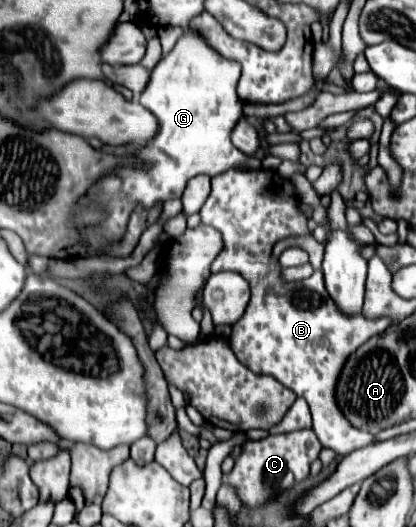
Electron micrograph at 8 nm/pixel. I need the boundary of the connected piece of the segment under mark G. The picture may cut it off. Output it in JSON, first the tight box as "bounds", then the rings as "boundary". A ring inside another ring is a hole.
{"bounds":[82,30,260,250],"boundary":[[[186,30],[176,46],[158,62],[146,90],[138,98],[138,102],[158,116],[160,122],[158,136],[138,152],[138,158],[152,162],[154,166],[148,172],[138,168],[122,168],[108,174],[82,197],[84,206],[88,202],[98,202],[108,212],[108,218],[100,228],[90,228],[88,234],[84,234],[94,250],[108,240],[118,240],[124,234],[126,222],[136,204],[150,208],[156,202],[180,198],[186,182],[198,174],[216,176],[234,168],[236,164],[260,168],[258,160],[246,158],[246,154],[242,154],[230,142],[230,132],[242,116],[242,100],[236,96],[240,70],[242,68],[238,62],[222,58],[216,50],[210,50],[210,46],[206,46],[206,42],[194,34],[194,30]]]}

